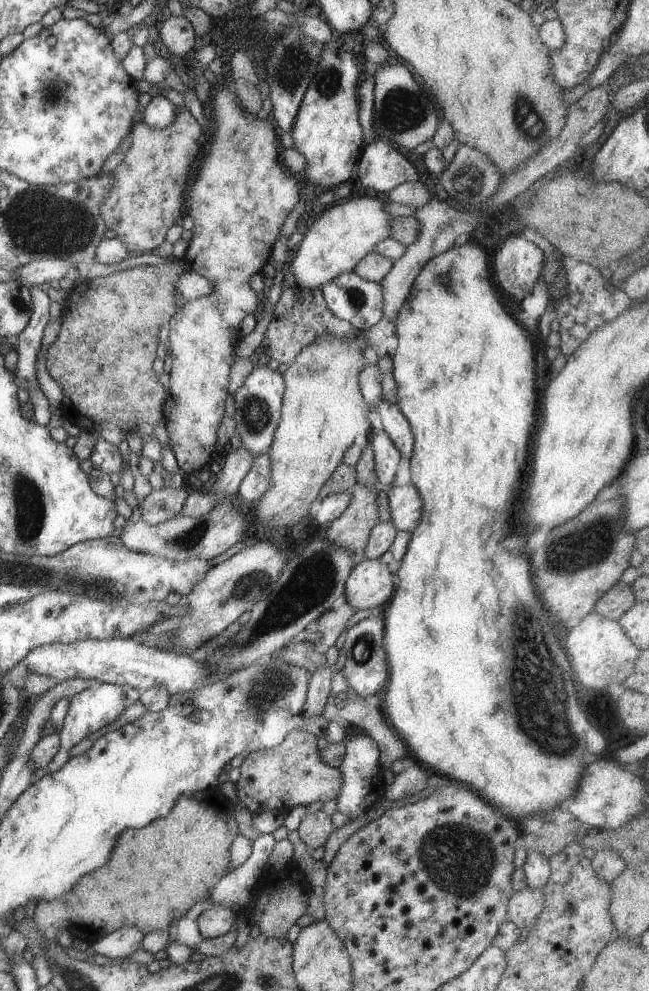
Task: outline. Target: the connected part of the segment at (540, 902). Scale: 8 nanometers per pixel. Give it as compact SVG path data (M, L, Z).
M528 887L515 891L507 905L509 921L519 929L530 930L538 922L540 913L545 908L545 894L542 888Z

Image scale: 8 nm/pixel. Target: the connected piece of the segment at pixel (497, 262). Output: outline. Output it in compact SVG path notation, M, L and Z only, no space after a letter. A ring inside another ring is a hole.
M522 235L510 237L494 254L494 282L516 302L522 302L540 278L545 262L541 248Z

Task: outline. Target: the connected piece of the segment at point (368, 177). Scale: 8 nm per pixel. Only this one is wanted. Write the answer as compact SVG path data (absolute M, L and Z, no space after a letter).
M380 138L365 145L365 148L359 156L359 161L356 164L356 178L366 188L376 190L378 195L386 195L399 184L419 180L418 173L412 167L412 163L400 152L396 151L388 140L382 140Z

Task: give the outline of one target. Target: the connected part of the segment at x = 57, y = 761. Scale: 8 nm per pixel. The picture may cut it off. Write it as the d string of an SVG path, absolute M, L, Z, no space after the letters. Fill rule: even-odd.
M100 683L98 689L85 689L69 697L68 700L69 709L59 732L61 736L61 745L58 752L51 760L51 763L48 765L48 773L57 771L61 766L64 766L70 758L70 750L72 750L80 740L84 740L84 738L90 736L92 732L96 732L100 730L100 728L112 724L112 722L124 712L129 704L125 697L125 693L122 691L122 686L115 685L114 683Z

